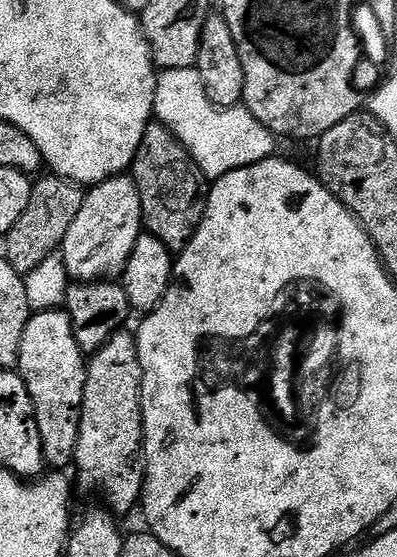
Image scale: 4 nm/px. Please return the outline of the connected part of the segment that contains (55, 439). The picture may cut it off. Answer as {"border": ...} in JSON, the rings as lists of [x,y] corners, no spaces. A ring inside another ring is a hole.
{"border":[[[66,311],[37,312],[25,326],[19,351],[19,376],[29,390],[41,434],[43,463],[51,470],[70,469],[75,462],[81,426],[81,406],[85,398],[87,360],[73,338],[73,326]]]}

